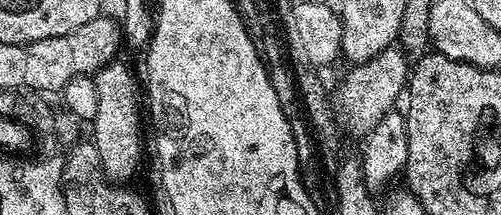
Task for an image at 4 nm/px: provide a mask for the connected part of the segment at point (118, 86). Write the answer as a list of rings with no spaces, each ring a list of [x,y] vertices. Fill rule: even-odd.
[[[113,62],[106,67],[100,69],[99,72],[95,73],[96,85],[98,86],[98,114],[90,122],[90,128],[92,128],[92,133],[90,133],[90,139],[93,144],[95,144],[96,149],[100,151],[100,161],[104,167],[104,172],[107,173],[108,179],[113,182],[128,182],[128,179],[136,172],[136,167],[140,164],[140,104],[142,108],[142,100],[136,97],[136,80],[132,77],[132,72],[127,68],[126,65],[120,64],[121,62]]]

